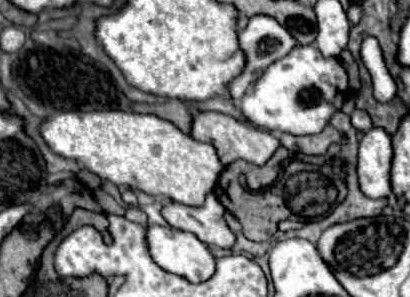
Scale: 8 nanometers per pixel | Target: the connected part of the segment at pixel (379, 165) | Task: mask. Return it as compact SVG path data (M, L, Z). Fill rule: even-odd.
M373 127L359 141L357 155L357 175L361 191L371 199L381 199L391 195L391 137L379 127Z

